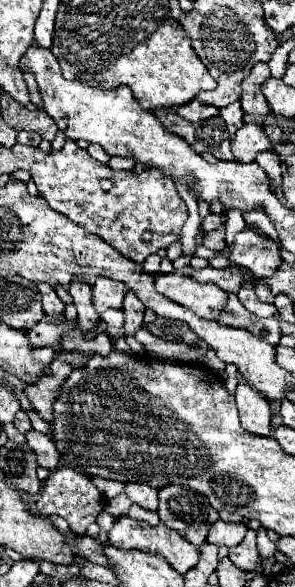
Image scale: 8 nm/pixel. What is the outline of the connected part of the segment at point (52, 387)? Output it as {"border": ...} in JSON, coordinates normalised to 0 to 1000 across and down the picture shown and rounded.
{"border":[[[210,598],[186,606],[169,622],[173,635],[146,637],[125,654],[85,654],[78,668],[98,678],[105,692],[159,716],[180,716],[180,681],[186,675],[200,675],[200,654],[214,651],[214,644],[227,644],[241,634],[220,634],[220,617],[268,625],[285,613],[285,606],[264,600]]]}

